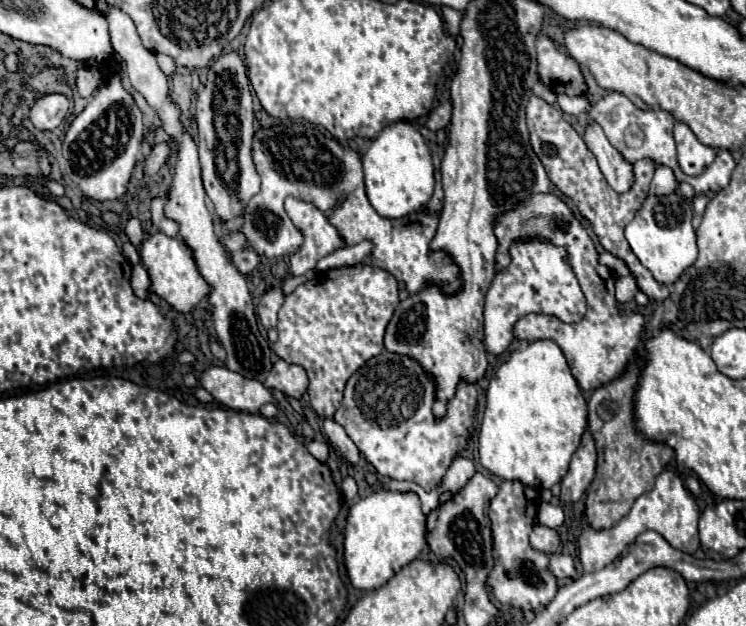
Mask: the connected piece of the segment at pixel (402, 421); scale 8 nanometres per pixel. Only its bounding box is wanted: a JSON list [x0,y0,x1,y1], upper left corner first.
[335,350,479,492]

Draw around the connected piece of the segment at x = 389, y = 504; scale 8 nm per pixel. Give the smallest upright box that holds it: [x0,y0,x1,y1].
[345,487,425,590]

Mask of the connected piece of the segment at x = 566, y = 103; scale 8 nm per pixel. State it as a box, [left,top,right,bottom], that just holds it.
[557,94,589,114]

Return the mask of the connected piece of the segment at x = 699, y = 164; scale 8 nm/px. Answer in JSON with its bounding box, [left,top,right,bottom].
[673,122,719,176]

